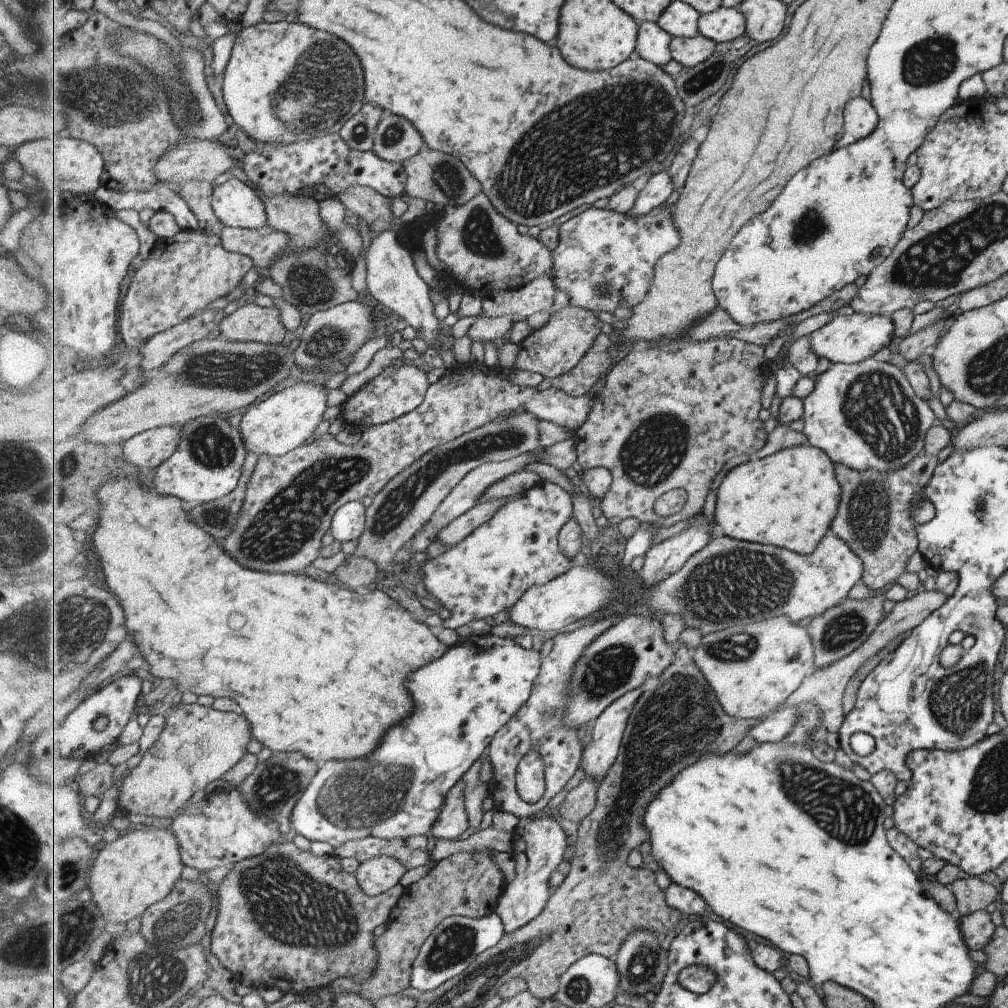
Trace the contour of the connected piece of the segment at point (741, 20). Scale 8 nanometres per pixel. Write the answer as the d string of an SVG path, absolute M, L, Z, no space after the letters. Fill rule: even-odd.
M721 6L699 18L699 35L716 43L733 42L747 32L747 21L737 7Z

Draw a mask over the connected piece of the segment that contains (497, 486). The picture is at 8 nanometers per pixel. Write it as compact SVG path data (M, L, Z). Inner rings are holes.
M521 470L511 476L507 476L505 480L496 482L481 496L482 502L487 500L501 500L501 498L508 498L514 496L521 496L531 488L535 488L543 479L534 472L528 470Z

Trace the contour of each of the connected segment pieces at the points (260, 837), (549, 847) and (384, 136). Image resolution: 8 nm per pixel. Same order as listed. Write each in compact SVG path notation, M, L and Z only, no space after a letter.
M226 787L217 792L206 794L200 802L189 802L170 826L171 832L179 840L179 850L183 862L195 868L202 875L213 868L231 868L247 858L261 856L275 844L284 839L279 830L279 822L257 814L253 806L243 798L239 787Z
M542 813L535 816L521 823L514 832L512 853L516 860L517 878L508 884L503 894L500 894L499 906L497 906L497 913L509 934L517 932L535 920L545 910L554 892L551 890L551 876L564 863L563 858L569 844L567 834L555 814Z
M389 116L377 127L373 151L388 161L403 163L421 154L423 136L405 118Z

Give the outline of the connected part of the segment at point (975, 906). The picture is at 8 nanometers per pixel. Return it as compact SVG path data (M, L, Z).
M977 877L955 880L948 888L955 898L960 916L987 908L999 891L993 884L983 882Z

